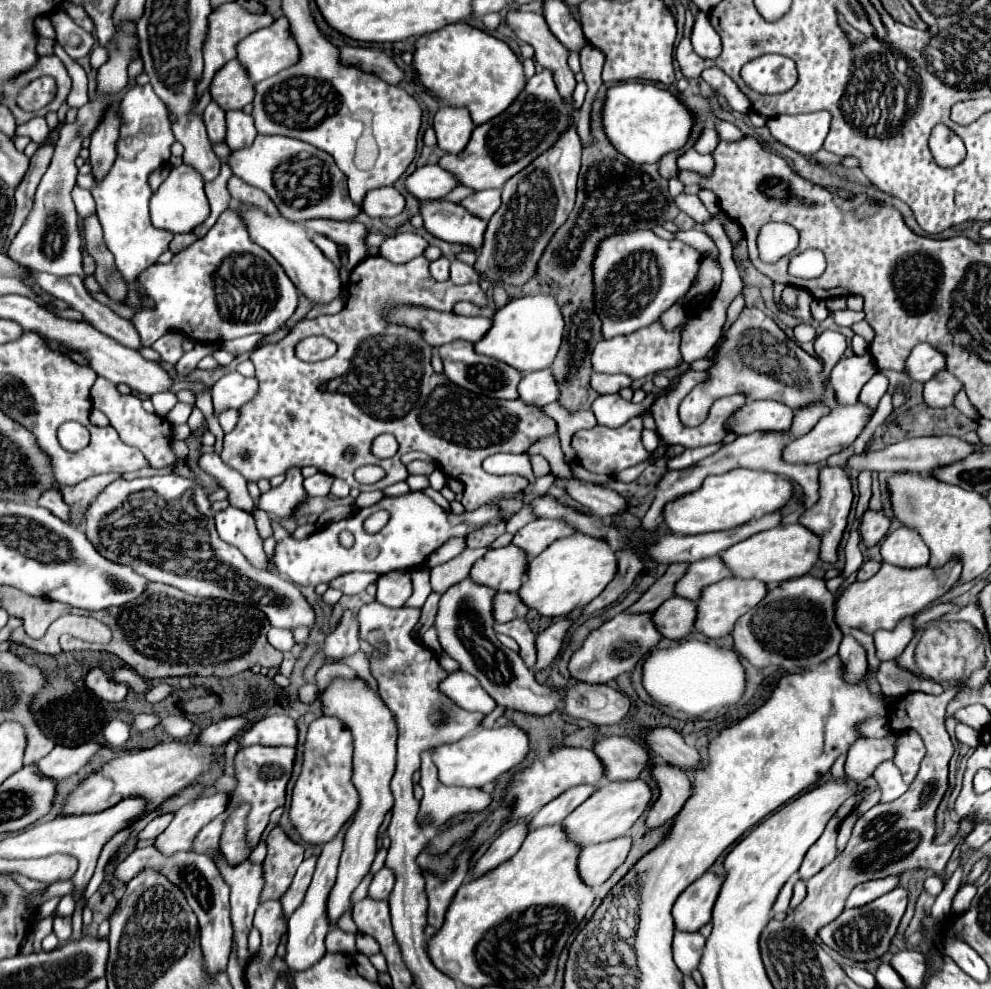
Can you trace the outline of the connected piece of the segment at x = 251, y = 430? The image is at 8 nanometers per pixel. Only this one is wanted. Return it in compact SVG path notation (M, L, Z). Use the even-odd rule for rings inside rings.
M377 255L377 257L367 257L363 259L353 271L351 271L351 279L349 279L349 299L345 303L345 307L337 313L337 315L321 315L317 319L301 319L295 329L283 339L279 341L277 345L265 345L265 347L259 347L255 349L249 359L252 361L255 367L255 377L259 379L259 393L247 403L241 407L241 419L237 423L237 427L225 435L223 439L223 451L221 451L221 459L231 465L233 469L241 471L245 475L245 479L251 479L251 481L259 481L261 477L275 477L275 475L283 475L289 467L293 465L299 465L299 467L305 467L305 465L315 465L319 471L327 473L327 475L333 475L333 477L341 477L345 479L351 487L359 489L359 491L375 491L375 489L385 489L397 481L401 481L401 455L403 453L409 453L413 449L417 451L423 451L425 455L429 455L437 467L447 475L447 477L453 477L453 479L459 479L464 484L464 491L461 503L471 503L471 505L465 505L465 511L475 511L475 507L483 507L487 503L493 503L495 507L503 507L503 511L519 511L521 509L521 501L505 501L505 495L517 495L521 493L529 481L521 475L507 475L507 477L495 477L495 475L489 475L481 469L481 461L493 453L527 453L527 449L541 437L545 437L545 433L553 433L555 431L555 423L551 417L547 417L543 413L541 407L535 407L535 405L527 405L523 403L521 399L517 401L503 401L503 399L491 399L491 397L485 397L485 395L477 395L477 393L471 393L467 389L461 389L459 385L451 383L443 373L435 373L433 367L431 367L431 353L433 353L433 347L429 343L425 343L421 331L417 329L411 329L411 327L405 327L405 325L399 325L399 323L393 323L389 317L385 317L385 303L387 301L393 301L395 305L409 305L409 307L427 307L427 309L435 309L435 311L453 311L455 303L459 301L469 301L469 303L475 303L479 307L485 307L487 305L487 293L483 293L483 289L479 287L479 283L469 283L469 285L455 285L451 281L443 281L443 283L437 283L435 279L431 279L431 273L429 273L429 261L425 257L415 257L403 265L395 265L391 261L387 261L385 257ZM309 335L325 335L333 340L339 349L331 359L325 359L325 361L317 361L317 363L303 363L295 357L295 345L303 339L303 337L309 337ZM381 433L391 433L397 441L399 441L399 451L395 457L391 459L377 459L375 455L371 455L371 441L381 435ZM347 451L353 451L353 457L347 461L345 459L345 453ZM361 465L381 465L385 471L387 471L387 477L375 485L359 485L353 477L355 469L361 467Z

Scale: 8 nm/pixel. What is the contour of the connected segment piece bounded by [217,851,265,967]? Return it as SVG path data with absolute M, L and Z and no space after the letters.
M219 851L219 863L217 863L225 883L231 887L231 921L237 941L237 953L241 967L247 965L251 959L247 951L247 935L253 927L253 915L259 907L259 895L263 891L263 863L243 861L241 865L229 865Z

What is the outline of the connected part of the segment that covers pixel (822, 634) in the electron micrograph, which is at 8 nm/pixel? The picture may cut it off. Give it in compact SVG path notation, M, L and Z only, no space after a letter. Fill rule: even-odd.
M803 575L783 581L767 597L747 611L733 629L735 649L755 667L781 663L787 671L813 669L839 651L843 633L835 623L835 595L829 593L823 579Z

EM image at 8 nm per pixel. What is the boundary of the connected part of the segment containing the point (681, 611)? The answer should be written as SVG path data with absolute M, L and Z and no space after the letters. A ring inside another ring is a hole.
M671 597L655 611L655 625L667 639L683 639L693 631L697 603Z

